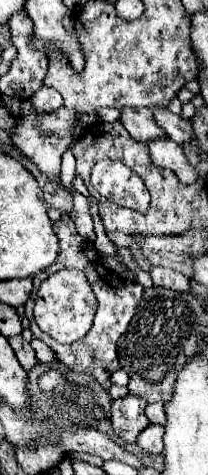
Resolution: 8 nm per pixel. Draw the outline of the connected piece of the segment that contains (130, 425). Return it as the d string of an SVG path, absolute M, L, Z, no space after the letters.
M128 394L126 398L120 400L112 400L110 422L114 426L114 432L122 440L134 444L138 434L150 424L144 414L144 408L146 408L146 400L134 394Z

